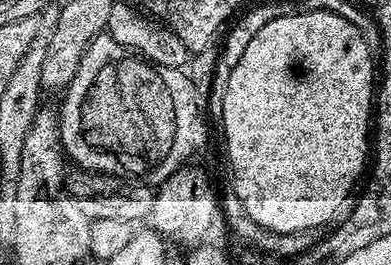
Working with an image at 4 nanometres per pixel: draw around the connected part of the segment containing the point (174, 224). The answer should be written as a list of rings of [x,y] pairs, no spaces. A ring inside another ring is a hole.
[[[191,166],[177,170],[155,191],[150,215],[151,225],[161,238],[187,248],[201,245],[207,239],[204,237],[211,232],[216,218],[218,222],[218,194],[216,198],[216,190],[207,172]]]

